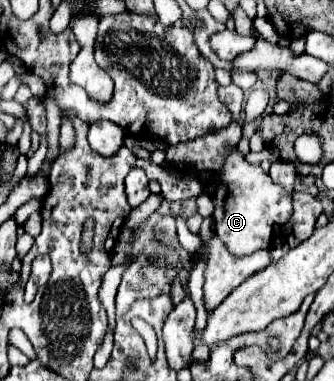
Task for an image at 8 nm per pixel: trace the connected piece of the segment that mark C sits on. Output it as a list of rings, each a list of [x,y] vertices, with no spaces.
[[[237,146],[227,150],[223,166],[211,174],[211,178],[207,180],[207,188],[215,204],[213,210],[215,236],[237,258],[269,248],[273,226],[285,224],[293,212],[291,194],[285,192],[283,186],[271,182],[269,174],[263,168],[249,164],[245,160],[245,154],[239,152]]]

